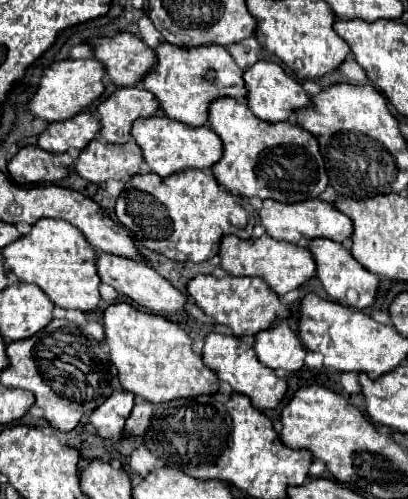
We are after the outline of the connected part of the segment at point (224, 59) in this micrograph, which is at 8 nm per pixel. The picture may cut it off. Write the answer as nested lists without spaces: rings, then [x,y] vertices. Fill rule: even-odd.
[[[162,43],[156,49],[158,65],[152,69],[144,81],[142,87],[156,95],[160,101],[160,107],[166,117],[172,117],[174,121],[200,127],[208,123],[208,107],[214,99],[220,97],[236,97],[244,99],[248,95],[242,69],[234,63],[232,55],[224,47],[196,47],[192,51],[184,51],[182,47]],[[210,71],[214,71],[214,77],[210,79]]]

